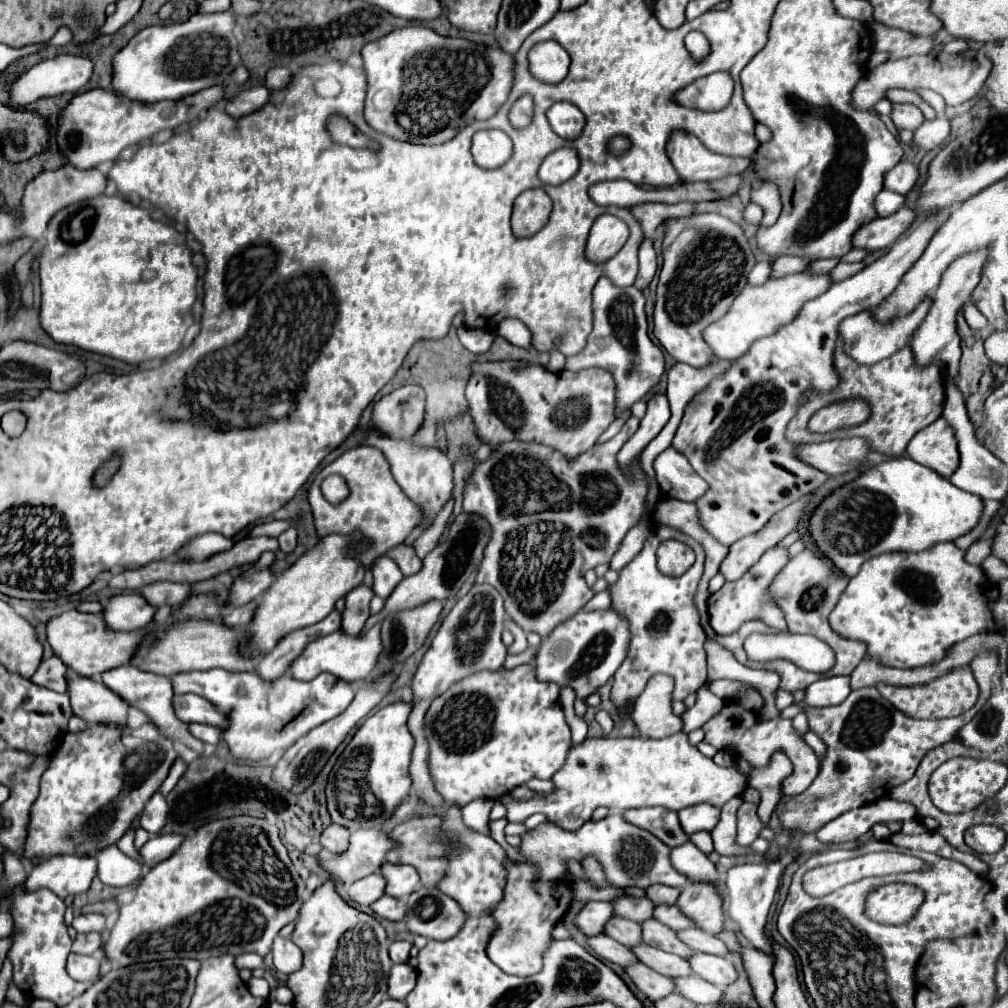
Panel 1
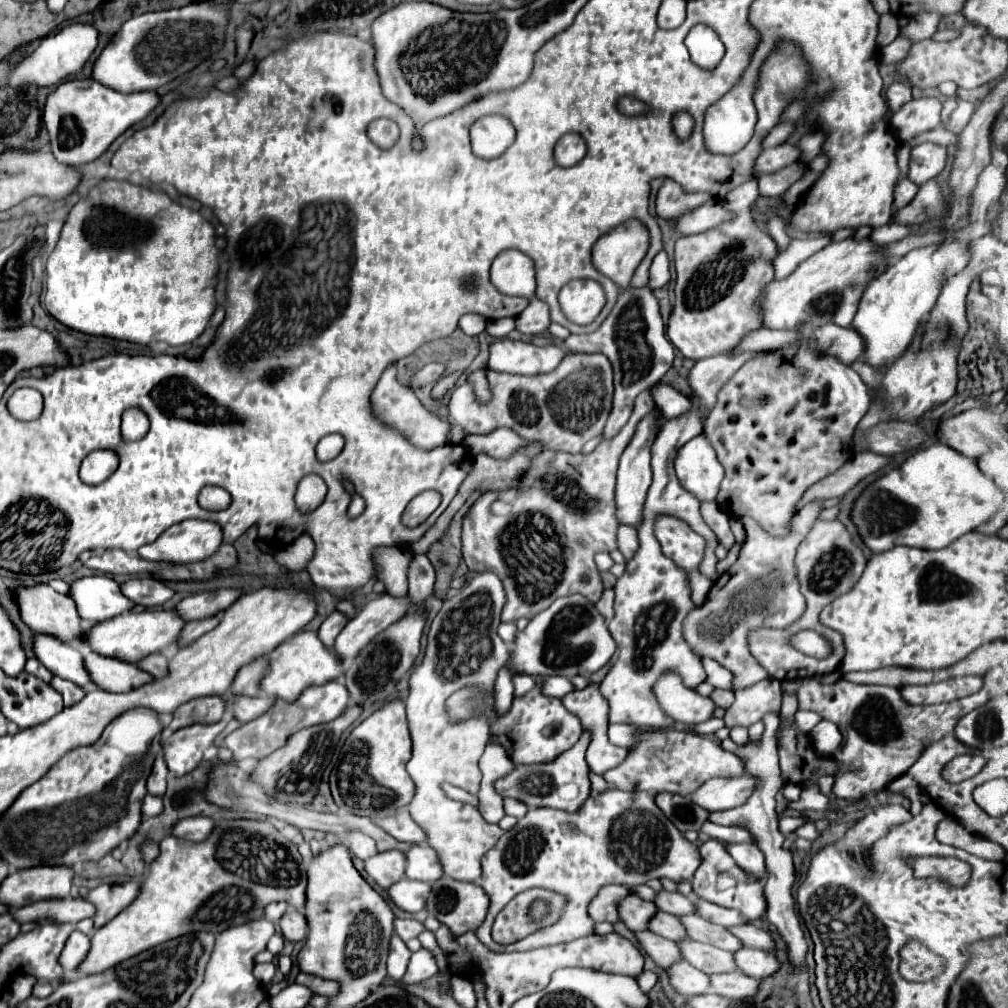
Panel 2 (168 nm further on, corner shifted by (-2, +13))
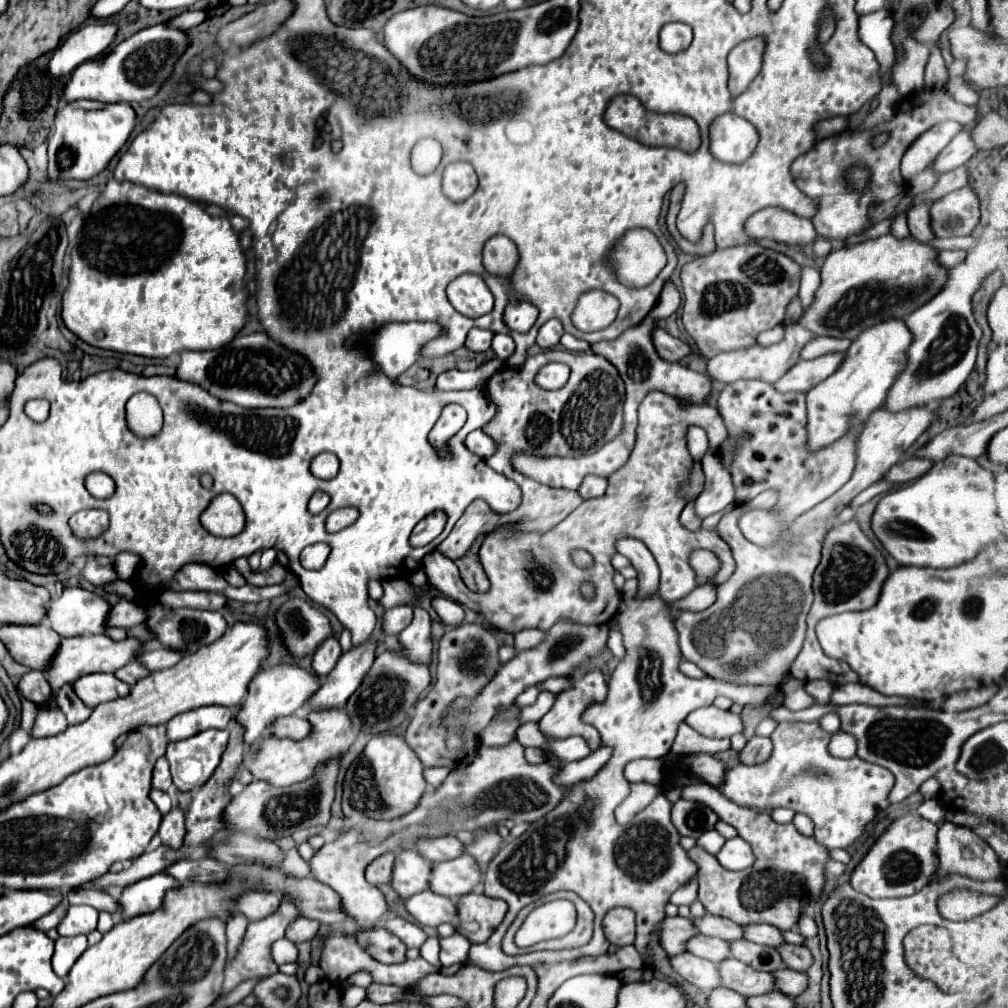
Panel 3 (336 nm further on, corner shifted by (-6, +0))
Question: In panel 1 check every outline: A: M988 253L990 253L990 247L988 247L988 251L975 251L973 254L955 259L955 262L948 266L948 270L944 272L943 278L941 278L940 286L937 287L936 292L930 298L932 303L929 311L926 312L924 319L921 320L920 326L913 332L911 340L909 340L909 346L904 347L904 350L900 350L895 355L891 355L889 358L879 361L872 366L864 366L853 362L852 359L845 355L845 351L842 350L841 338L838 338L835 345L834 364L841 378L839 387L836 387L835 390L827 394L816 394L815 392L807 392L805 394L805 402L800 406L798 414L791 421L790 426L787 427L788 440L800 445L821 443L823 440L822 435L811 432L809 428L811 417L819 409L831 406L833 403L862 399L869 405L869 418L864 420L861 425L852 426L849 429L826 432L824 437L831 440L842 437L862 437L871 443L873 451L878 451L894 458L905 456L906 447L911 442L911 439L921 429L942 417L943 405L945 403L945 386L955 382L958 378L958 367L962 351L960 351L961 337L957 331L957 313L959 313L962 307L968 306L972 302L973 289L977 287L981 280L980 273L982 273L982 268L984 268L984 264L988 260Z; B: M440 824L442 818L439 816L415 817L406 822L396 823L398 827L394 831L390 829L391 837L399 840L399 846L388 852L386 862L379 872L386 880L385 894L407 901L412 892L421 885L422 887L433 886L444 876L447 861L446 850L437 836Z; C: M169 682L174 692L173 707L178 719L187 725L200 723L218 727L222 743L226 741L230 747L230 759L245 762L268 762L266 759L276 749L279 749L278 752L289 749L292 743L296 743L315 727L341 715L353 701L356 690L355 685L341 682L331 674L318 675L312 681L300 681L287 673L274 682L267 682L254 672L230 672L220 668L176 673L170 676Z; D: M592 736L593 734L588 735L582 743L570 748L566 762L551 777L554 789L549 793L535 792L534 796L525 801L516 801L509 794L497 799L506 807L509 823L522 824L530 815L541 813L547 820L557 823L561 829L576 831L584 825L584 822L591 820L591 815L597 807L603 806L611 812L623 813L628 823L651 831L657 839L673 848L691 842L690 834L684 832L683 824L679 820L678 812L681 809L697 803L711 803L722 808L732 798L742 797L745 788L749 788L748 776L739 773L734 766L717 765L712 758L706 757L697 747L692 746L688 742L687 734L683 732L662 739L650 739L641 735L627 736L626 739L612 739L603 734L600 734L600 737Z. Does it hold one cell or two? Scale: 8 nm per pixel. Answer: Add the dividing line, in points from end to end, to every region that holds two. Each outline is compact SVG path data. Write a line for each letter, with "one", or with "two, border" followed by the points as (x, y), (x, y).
A: two, border (909, 346), (913, 363), (918, 368), (934, 364), (946, 384)
B: two, border (386, 862), (410, 863), (418, 872), (421, 884)
C: two, border (174, 696), (195, 693), (213, 702), (228, 718), (228, 725), (221, 732)
D: two, border (677, 812), (663, 806), (640, 806), (629, 808), (623, 813)

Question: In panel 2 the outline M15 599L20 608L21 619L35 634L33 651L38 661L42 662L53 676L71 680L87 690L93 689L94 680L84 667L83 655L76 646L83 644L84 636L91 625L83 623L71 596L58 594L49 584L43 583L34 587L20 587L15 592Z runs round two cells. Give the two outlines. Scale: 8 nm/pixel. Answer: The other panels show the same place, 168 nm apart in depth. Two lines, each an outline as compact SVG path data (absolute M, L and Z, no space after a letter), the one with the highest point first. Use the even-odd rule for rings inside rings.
M43 583L34 587L20 587L15 592L15 599L20 608L21 619L34 634L53 635L53 638L62 639L66 643L83 644L84 636L90 630L91 625L83 623L71 596L58 594L49 584Z
M35 633L34 637L35 657L53 676L71 680L87 690L95 687L76 644L63 642L62 639L53 638L53 635Z

